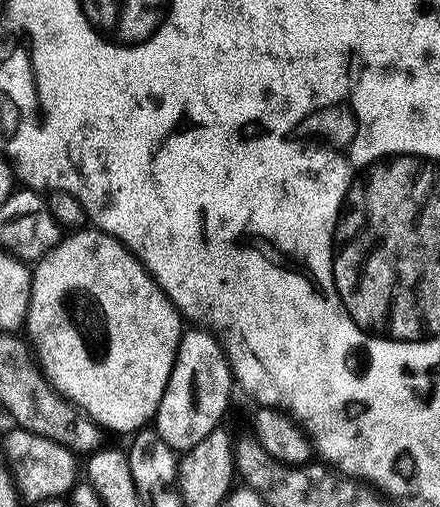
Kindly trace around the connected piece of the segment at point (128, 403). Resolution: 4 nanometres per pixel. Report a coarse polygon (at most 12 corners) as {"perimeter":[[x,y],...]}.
{"perimeter":[[124,244],[35,264],[40,370],[109,432],[156,418],[182,316]]}

